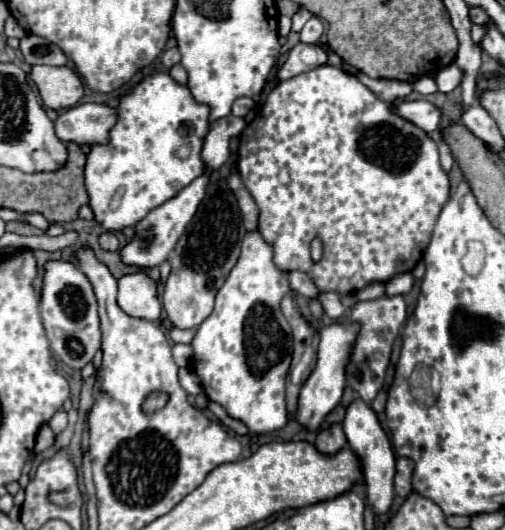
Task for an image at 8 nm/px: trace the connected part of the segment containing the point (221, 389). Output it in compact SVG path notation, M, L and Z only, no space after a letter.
M258 229L250 231L242 241L238 263L232 267L228 279L216 295L216 307L212 315L196 329L196 335L192 339L194 369L202 379L204 393L210 401L222 405L230 417L242 421L250 433L270 433L282 429L288 421L284 385L292 357L292 331L280 311L280 301L286 293L290 293L288 273L280 271L274 265L272 245L264 241Z

